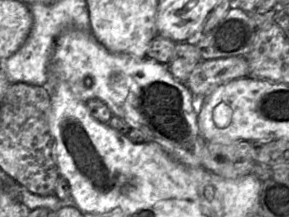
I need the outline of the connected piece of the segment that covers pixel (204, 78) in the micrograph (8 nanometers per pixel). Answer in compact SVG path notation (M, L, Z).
M245 56L207 60L201 61L194 68L185 85L193 95L203 98L217 87L249 75Z

